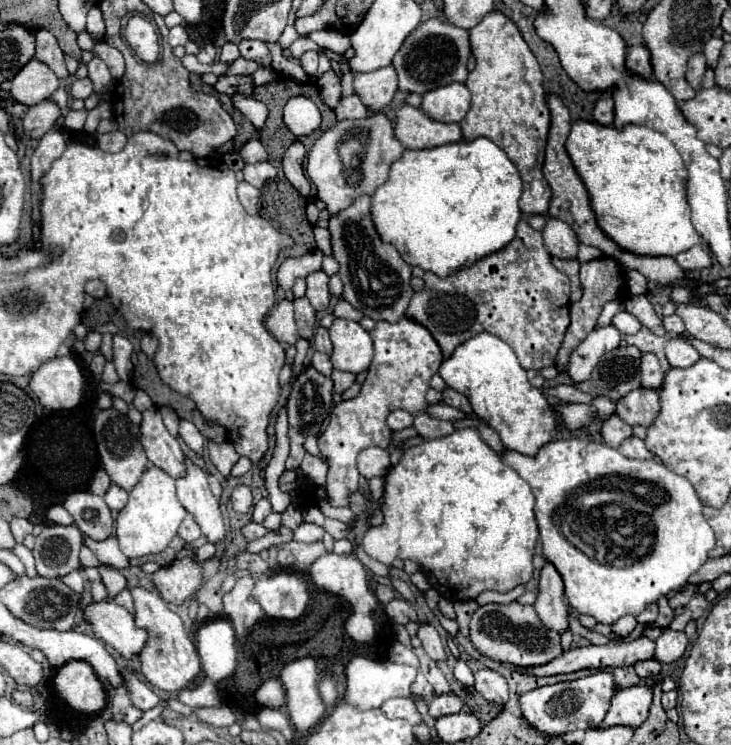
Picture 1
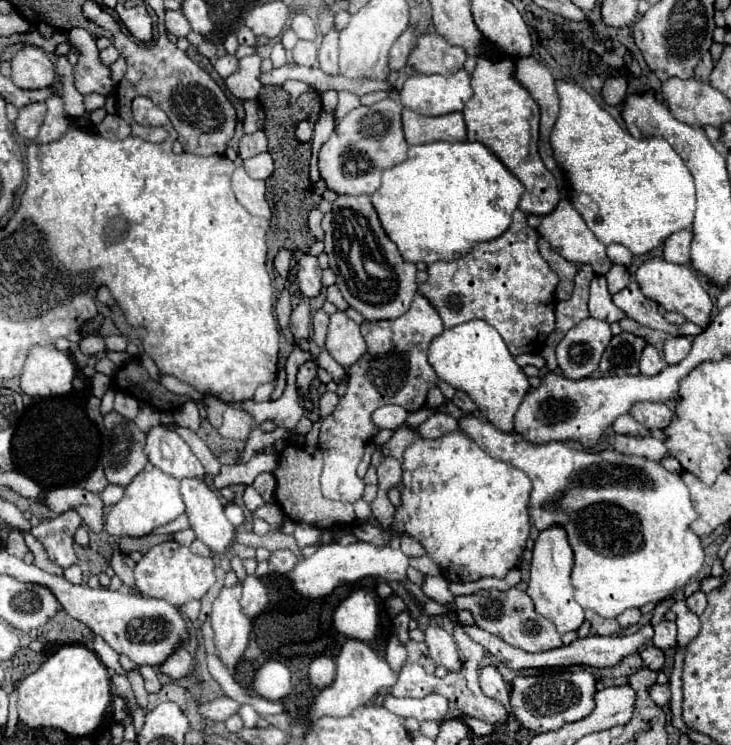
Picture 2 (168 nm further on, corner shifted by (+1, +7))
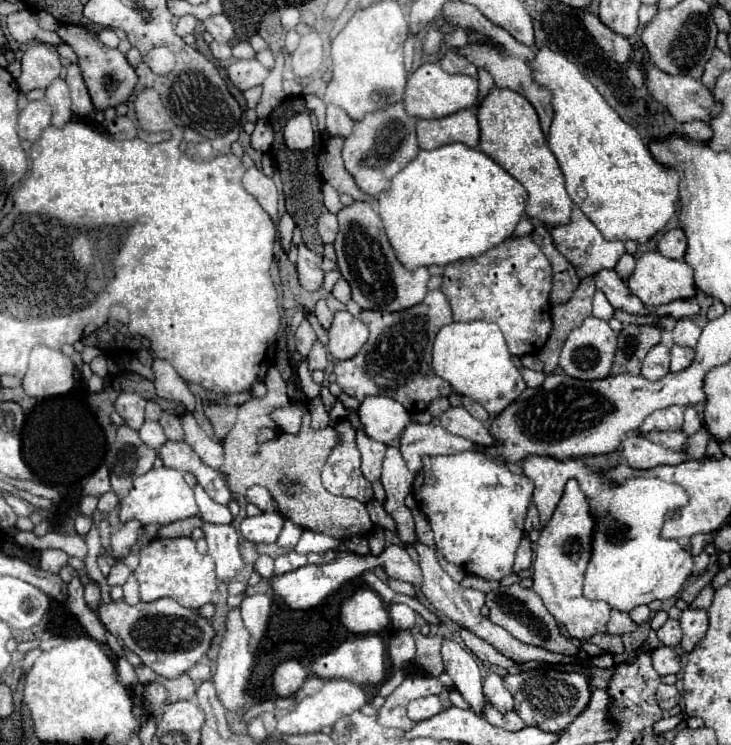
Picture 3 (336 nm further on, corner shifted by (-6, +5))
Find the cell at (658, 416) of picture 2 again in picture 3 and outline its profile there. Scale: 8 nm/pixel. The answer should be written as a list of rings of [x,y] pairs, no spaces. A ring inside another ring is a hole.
[[[668,406],[664,410],[652,412],[640,426],[640,432],[652,432],[652,430],[680,430],[682,428],[682,406]]]

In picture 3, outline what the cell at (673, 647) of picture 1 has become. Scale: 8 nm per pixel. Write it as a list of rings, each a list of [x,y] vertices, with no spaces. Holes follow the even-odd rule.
[[[668,618],[668,622],[658,630],[658,638],[660,638],[660,642],[662,642],[664,646],[670,646],[670,648],[678,646],[680,640],[682,640],[682,630],[680,630],[678,620]]]

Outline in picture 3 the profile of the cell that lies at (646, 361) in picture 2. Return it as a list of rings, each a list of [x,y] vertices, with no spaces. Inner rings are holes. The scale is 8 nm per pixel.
[[[656,344],[642,362],[642,376],[648,380],[660,380],[670,372],[670,350],[664,344]]]

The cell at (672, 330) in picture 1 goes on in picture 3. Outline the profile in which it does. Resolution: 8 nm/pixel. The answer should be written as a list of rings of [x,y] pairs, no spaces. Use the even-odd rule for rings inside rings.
[[[682,318],[676,322],[672,336],[674,336],[674,344],[694,348],[698,338],[700,338],[700,328],[696,326],[696,322],[692,318]]]

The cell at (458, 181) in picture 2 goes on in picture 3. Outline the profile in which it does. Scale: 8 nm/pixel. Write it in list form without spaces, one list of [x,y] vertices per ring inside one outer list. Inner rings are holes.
[[[446,144],[436,150],[420,150],[418,156],[392,178],[390,188],[378,196],[378,212],[396,256],[408,270],[414,270],[418,266],[446,266],[456,260],[476,258],[492,246],[498,246],[514,234],[516,224],[525,213],[526,202],[526,188],[482,150],[464,144]]]

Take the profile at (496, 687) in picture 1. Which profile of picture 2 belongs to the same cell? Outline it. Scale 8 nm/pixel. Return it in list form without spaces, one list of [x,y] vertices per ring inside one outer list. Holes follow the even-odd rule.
[[[495,666],[481,668],[481,672],[479,672],[479,684],[481,684],[481,690],[489,698],[497,700],[503,706],[509,704],[509,688],[503,682],[503,678],[501,678],[501,674],[499,674],[499,670]]]

